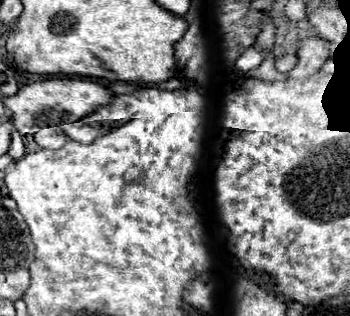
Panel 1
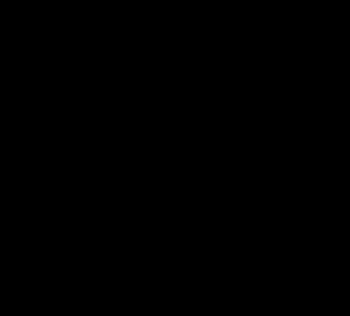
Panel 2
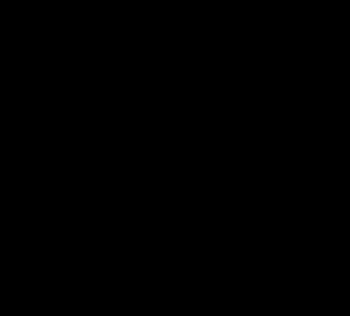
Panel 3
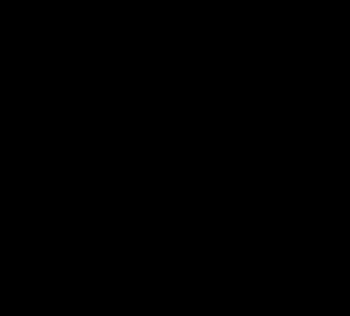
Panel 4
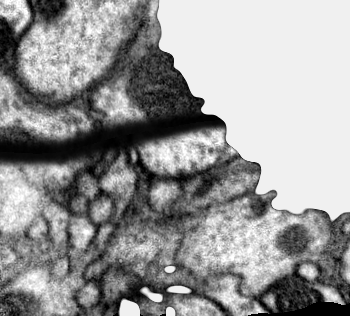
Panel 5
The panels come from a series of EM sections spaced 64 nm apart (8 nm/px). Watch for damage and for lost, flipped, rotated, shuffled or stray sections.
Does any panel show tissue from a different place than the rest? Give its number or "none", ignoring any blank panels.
none

